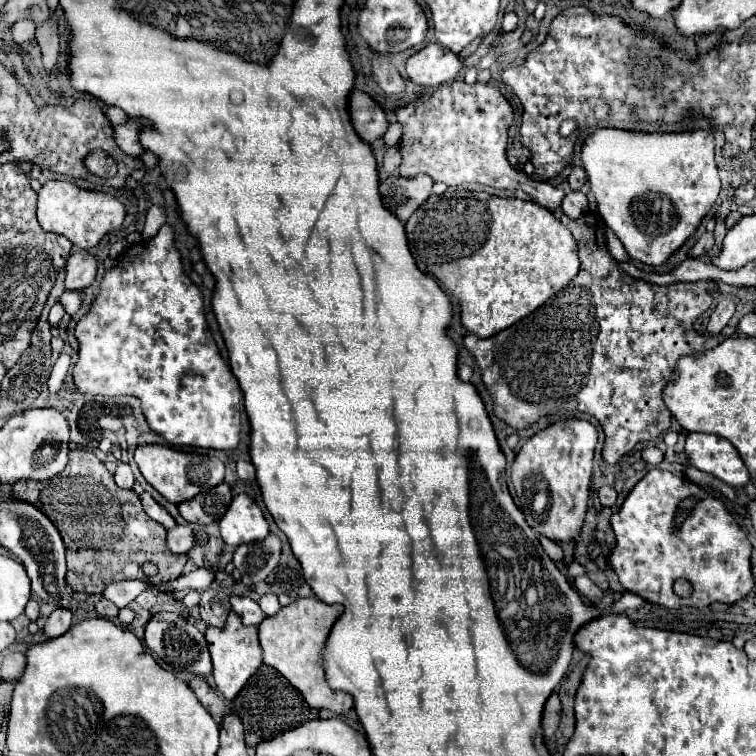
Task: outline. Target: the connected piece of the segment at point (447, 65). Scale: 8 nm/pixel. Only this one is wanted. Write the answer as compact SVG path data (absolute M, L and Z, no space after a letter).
M427 44L407 60L407 76L419 86L439 86L457 80L463 62L439 44Z

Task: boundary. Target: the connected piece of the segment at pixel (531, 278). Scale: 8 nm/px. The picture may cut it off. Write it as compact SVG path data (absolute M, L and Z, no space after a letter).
M447 190L441 196L429 196L427 202L423 202L423 206L419 206L419 210L415 210L415 214L405 222L407 228L407 236L409 236L409 248L411 254L417 262L417 266L423 272L433 274L435 278L441 280L441 284L459 300L461 304L461 322L467 328L469 334L475 334L479 338L489 338L501 330L505 330L507 326L515 324L517 320L525 318L527 314L531 314L533 310L537 310L541 304L545 304L553 294L557 294L561 288L565 288L575 274L579 272L579 258L577 258L577 242L571 236L571 232L553 216L553 212L549 212L547 208L529 202L529 200L519 200L519 198L499 198L499 196L491 196L487 192L467 192L467 190Z

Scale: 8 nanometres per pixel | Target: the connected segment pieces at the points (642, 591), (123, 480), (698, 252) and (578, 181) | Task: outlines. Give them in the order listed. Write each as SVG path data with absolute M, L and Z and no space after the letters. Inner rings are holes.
M651 468L629 492L621 510L611 516L617 538L611 562L627 592L667 608L701 608L713 602L733 604L753 590L755 578L751 572L751 542L719 499L705 496L685 517L681 528L675 530L679 504L693 494L699 496L699 492L699 486L693 492L693 484L685 480L685 476L681 478L673 472ZM679 578L691 582L693 594L689 598L675 596L673 584Z
M121 462L121 464L117 466L117 470L115 470L115 484L121 486L121 488L133 488L135 478L133 478L133 472L131 472L129 464Z
M703 232L703 236L697 240L697 244L691 248L691 256L697 258L697 256L703 256L703 254L709 254L709 250L713 248L713 232Z
M575 166L569 174L569 186L571 186L571 190L581 190L583 184L585 184L585 170Z

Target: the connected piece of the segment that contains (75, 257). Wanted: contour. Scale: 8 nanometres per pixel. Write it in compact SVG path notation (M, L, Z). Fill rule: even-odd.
M79 250L69 256L65 288L67 290L83 290L97 276L97 258L85 250Z

